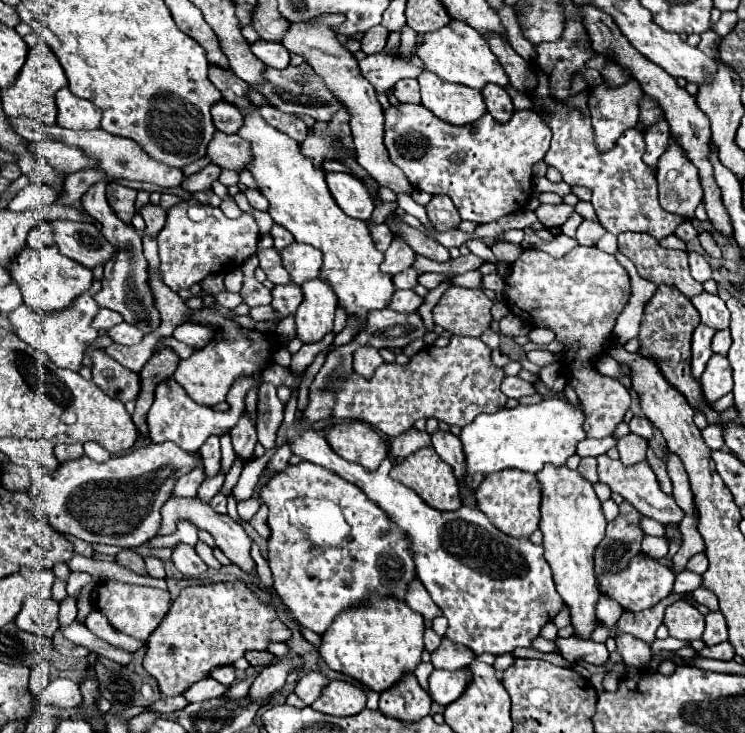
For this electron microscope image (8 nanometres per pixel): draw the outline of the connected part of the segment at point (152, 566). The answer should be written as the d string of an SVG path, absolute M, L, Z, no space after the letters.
M147 557L147 559L145 559L145 571L147 571L149 577L159 577L159 579L165 577L163 561L159 561L159 559L155 559L155 557Z

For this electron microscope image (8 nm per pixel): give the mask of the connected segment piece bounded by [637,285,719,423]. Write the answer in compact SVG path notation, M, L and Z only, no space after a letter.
M659 285L653 299L645 305L645 313L641 319L641 331L637 335L639 339L639 353L643 357L649 357L657 363L661 375L677 389L681 391L687 401L693 407L701 407L701 413L707 417L709 423L715 423L719 413L711 409L711 405L705 403L703 395L701 395L701 385L697 381L693 381L693 377L689 375L689 359L691 359L691 333L695 329L695 321L697 319L697 309L693 307L691 299L681 295L681 291L677 291L675 287L669 285Z

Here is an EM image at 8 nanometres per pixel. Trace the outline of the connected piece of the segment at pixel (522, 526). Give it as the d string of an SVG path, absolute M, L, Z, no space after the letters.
M504 469L487 475L475 491L477 509L481 509L491 523L511 537L529 537L539 527L539 505L541 505L541 485L535 475L518 469Z

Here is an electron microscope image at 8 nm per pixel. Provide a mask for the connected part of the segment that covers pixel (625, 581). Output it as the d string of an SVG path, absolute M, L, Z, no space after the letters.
M641 555L633 557L625 569L617 573L603 573L599 577L601 593L615 599L625 611L633 611L633 613L657 605L663 597L667 597L673 591L673 583L675 583L675 573L669 567L661 565L655 559L641 559Z

